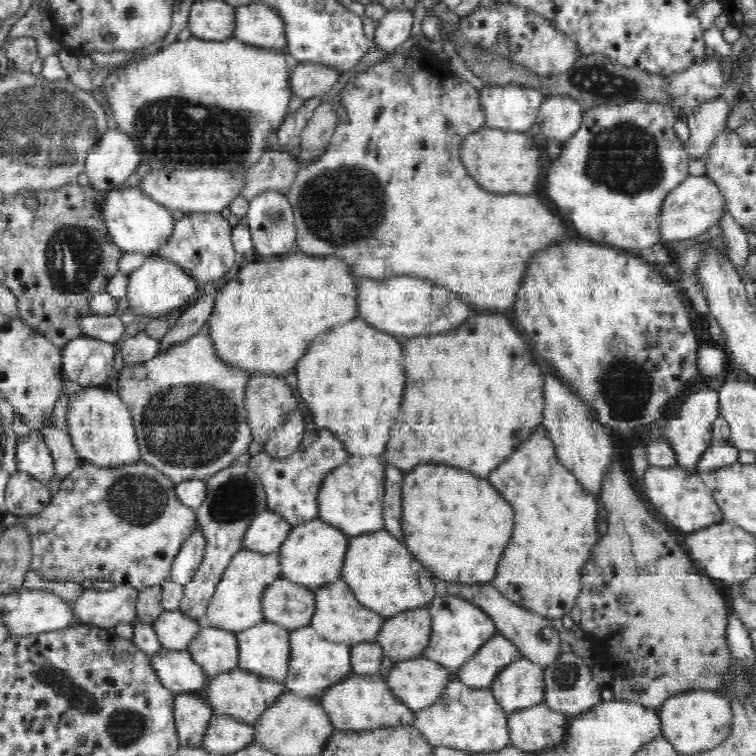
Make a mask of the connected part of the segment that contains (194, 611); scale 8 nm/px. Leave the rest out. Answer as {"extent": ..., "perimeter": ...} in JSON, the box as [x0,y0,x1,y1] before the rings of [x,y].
{"extent":[179,464,267,621],"perimeter":[[[232,464],[224,470],[205,479],[205,499],[195,509],[197,524],[201,527],[205,538],[204,558],[200,563],[195,577],[184,585],[182,602],[179,610],[192,617],[204,621],[208,602],[210,602],[216,585],[227,569],[231,558],[242,549],[242,542],[246,538],[252,519],[267,509],[267,498],[258,477],[247,464]]]}

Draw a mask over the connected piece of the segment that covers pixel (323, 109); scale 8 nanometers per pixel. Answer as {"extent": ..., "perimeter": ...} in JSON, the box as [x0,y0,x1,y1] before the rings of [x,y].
{"extent":[298,103,337,164],"perimeter":[[[320,103],[302,130],[298,162],[308,164],[328,148],[337,126],[337,110],[330,103]]]}

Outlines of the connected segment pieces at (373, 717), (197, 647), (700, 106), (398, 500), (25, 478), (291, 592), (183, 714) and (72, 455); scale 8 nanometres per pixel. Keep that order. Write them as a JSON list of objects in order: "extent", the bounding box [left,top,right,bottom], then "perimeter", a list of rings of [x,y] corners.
[{"extent":[318,673,416,731],"perimeter":[[[354,673],[348,675],[347,678],[332,685],[323,696],[318,698],[318,701],[323,705],[324,710],[331,719],[331,723],[337,731],[366,731],[376,729],[400,729],[400,726],[414,725],[416,711],[408,707],[406,703],[398,699],[398,695],[392,693],[390,686],[382,676],[366,676],[362,677]]]},{"extent":[186,625,239,677],"perimeter":[[[204,625],[203,628],[199,630],[198,636],[194,638],[186,649],[192,655],[192,658],[199,663],[211,677],[227,673],[239,666],[239,644],[235,633],[228,630]]]},{"extent":[684,94,732,160],"perimeter":[[[718,94],[712,99],[698,103],[684,120],[688,123],[690,138],[686,143],[689,159],[705,160],[705,152],[712,146],[712,140],[726,130],[726,120],[732,110],[728,99]]]},{"extent":[383,461,404,538],"perimeter":[[[385,461],[383,522],[384,530],[400,538],[400,510],[402,510],[402,480],[404,472]]]},{"extent":[5,470,52,517],"perimeter":[[[18,470],[10,476],[5,488],[6,510],[17,517],[39,513],[52,497],[46,483]]]},{"extent":[262,578,314,631],"perimeter":[[[280,578],[267,586],[266,592],[263,594],[262,609],[264,621],[279,623],[280,626],[293,631],[308,625],[314,616],[314,589],[302,586],[300,583],[292,582],[288,579]]]},{"extent":[174,693,214,747],"perimeter":[[[180,693],[175,696],[174,707],[175,727],[180,745],[201,747],[214,715],[211,706],[193,694]]]},{"extent":[38,426,83,478],"perimeter":[[[55,426],[38,430],[38,432],[41,433],[44,442],[51,450],[52,458],[55,459],[56,478],[66,478],[83,461],[77,455],[69,434],[66,430]]]}]

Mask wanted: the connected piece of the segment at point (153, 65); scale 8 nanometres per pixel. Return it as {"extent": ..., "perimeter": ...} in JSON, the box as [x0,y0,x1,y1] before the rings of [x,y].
{"extent":[101,37,294,174],"perimeter":[[[189,37],[184,41],[174,41],[164,48],[154,50],[152,55],[142,57],[136,60],[130,60],[124,68],[118,68],[112,71],[103,82],[101,92],[104,92],[105,104],[108,104],[109,112],[112,112],[114,126],[120,129],[120,132],[132,139],[136,145],[136,150],[141,158],[141,164],[148,164],[158,170],[186,170],[192,166],[198,167],[226,167],[233,174],[240,173],[240,165],[251,168],[258,164],[260,157],[269,148],[266,143],[268,136],[279,128],[286,118],[288,104],[292,98],[292,89],[290,89],[290,64],[294,63],[285,54],[273,53],[272,50],[264,50],[262,47],[256,47],[232,38],[228,41],[206,41],[204,39]]]}

